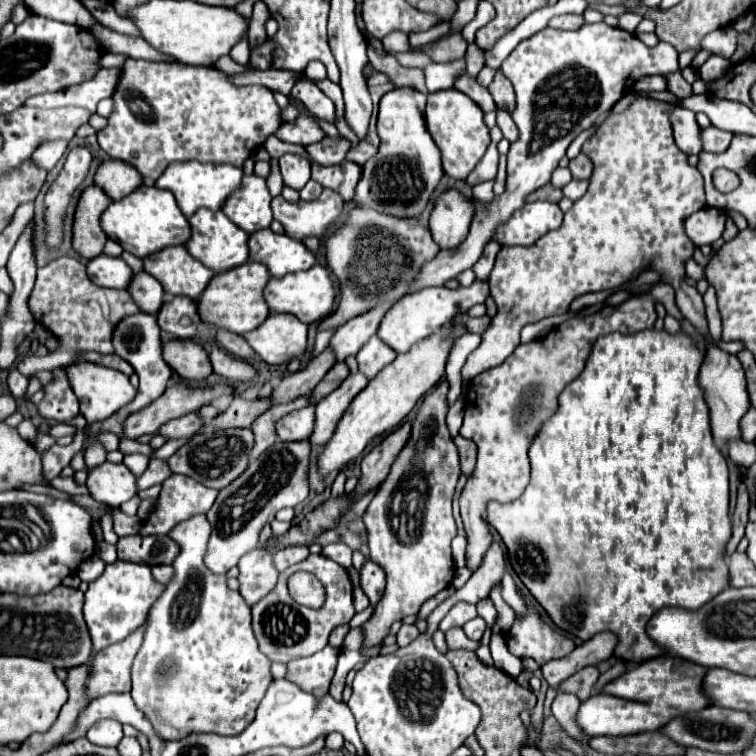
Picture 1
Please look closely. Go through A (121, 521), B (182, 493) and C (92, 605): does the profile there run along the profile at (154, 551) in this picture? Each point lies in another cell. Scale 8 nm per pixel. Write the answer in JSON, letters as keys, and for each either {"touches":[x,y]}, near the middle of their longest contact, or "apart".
{"A":{"touches":[128,535]},"B":{"touches":[152,534]},"C":{"touches":[135,562]}}

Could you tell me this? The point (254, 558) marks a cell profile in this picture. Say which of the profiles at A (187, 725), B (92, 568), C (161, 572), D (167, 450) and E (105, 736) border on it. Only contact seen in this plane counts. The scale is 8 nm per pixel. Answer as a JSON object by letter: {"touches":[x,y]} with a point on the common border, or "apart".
{"A":{"touches":[244,599]},"B":"apart","C":"apart","D":"apart","E":"apart"}

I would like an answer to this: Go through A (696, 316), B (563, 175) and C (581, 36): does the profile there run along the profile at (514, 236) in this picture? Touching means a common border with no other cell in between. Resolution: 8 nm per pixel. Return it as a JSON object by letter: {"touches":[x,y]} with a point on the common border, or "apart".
{"A":{"touches":[538,237]},"B":"apart","C":{"touches":[508,219]}}

